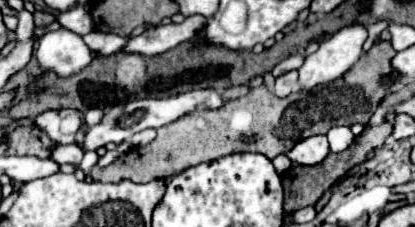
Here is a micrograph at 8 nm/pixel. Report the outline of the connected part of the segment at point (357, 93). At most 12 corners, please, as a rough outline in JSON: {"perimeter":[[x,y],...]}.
{"perimeter":[[381,40],[347,74],[159,128],[133,164],[91,178],[143,184],[237,152],[273,160],[333,126],[367,124],[391,86]]}

